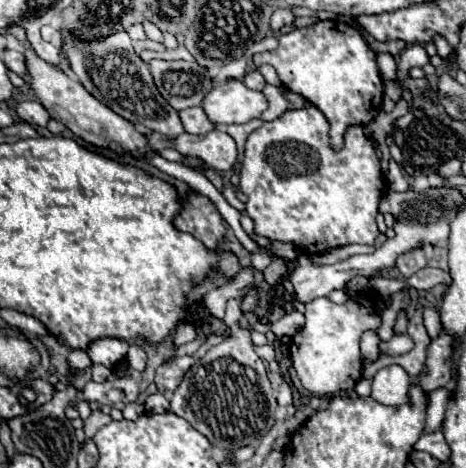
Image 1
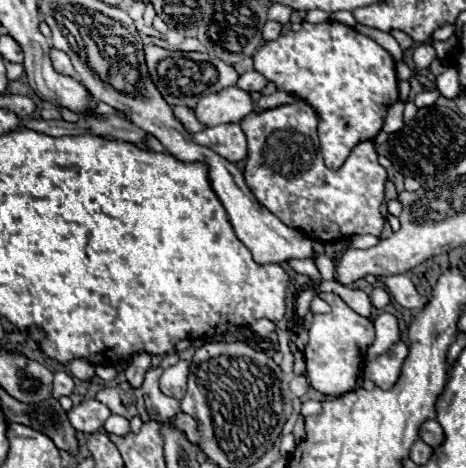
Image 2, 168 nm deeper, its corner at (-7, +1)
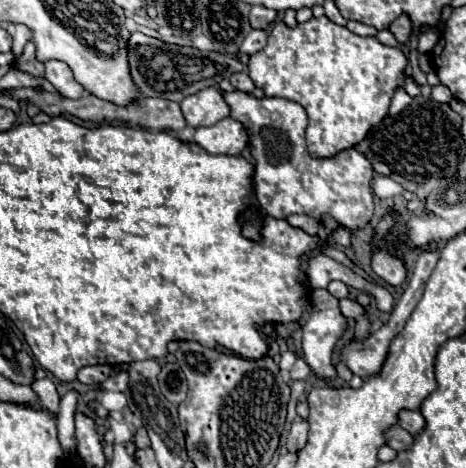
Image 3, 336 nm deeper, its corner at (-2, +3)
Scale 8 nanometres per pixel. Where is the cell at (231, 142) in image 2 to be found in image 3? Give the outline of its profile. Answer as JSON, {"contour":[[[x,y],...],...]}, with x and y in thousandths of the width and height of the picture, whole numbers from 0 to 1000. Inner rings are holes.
{"contour":[[[479,252],[457,269],[418,278],[418,308],[440,316],[448,329],[513,333],[530,312],[530,282],[517,261],[500,252]]]}

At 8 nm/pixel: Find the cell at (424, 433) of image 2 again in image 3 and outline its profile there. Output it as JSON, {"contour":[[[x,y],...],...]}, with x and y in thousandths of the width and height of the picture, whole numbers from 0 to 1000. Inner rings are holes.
{"contour":[[[865,876],[861,885],[856,885],[856,910],[861,915],[869,915],[878,927],[899,927],[899,923],[908,923],[908,915],[912,915],[912,893],[908,893],[908,885],[903,880],[882,880],[882,876]]]}

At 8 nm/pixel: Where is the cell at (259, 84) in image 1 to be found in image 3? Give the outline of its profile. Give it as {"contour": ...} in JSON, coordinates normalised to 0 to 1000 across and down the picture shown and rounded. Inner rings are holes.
{"contour":[[[504,154],[504,158],[496,158],[496,167],[491,167],[491,175],[509,188],[509,192],[521,192],[521,197],[543,197],[543,171],[534,167],[534,158],[530,154]]]}

